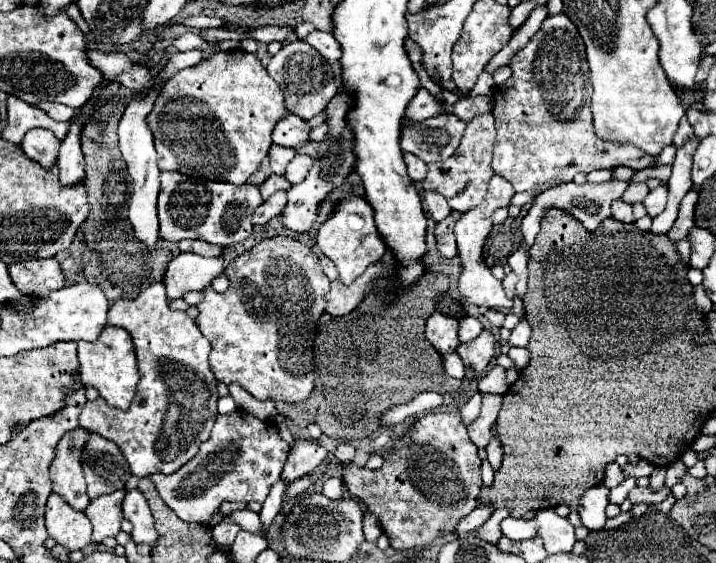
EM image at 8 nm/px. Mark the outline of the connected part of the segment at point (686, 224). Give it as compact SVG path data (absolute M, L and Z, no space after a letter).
M692 189L680 203L680 211L678 211L678 219L674 223L674 227L670 229L670 241L676 245L678 241L682 241L682 237L688 235L690 227L694 225L694 205L696 205L698 193Z

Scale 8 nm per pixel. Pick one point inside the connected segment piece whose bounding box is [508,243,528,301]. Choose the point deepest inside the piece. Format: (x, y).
(518, 260)

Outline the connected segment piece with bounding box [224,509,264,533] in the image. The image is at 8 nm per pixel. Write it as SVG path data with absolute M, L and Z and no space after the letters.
M246 509L246 511L236 511L234 515L230 517L224 517L224 521L236 521L244 531L250 531L250 533L264 533L262 531L262 521L258 517L258 513Z

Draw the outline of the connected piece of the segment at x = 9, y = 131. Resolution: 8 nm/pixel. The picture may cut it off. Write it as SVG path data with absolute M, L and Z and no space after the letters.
M10 95L8 97L8 125L2 133L2 139L10 143L22 143L24 133L34 127L50 129L60 141L68 133L68 123L58 123L50 119L46 113L42 113L40 109L34 109L34 105L28 105L22 99Z

